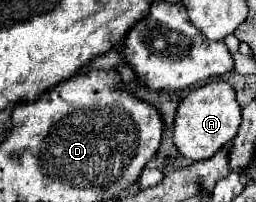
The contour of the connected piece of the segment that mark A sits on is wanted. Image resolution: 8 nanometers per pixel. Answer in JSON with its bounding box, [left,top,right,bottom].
[174,80,240,160]

